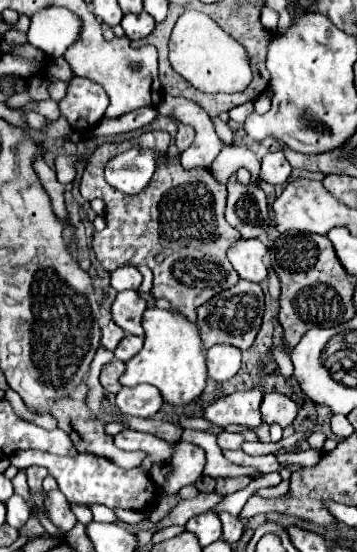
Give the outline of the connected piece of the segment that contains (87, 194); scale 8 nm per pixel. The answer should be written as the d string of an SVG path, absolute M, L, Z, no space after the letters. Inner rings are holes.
M155 130L141 134L133 142L99 146L83 172L79 188L85 200L101 198L105 202L107 226L93 236L93 250L101 266L113 272L125 264L147 264L155 276L153 296L167 298L173 308L185 312L185 316L193 320L201 304L235 286L239 280L239 274L227 260L227 248L241 236L225 220L225 184L217 182L205 168L185 170L175 160L159 162L153 180L135 198L111 188L103 178L103 166L115 154L125 152L131 146L155 148L167 154L169 142L171 136L167 132Z

